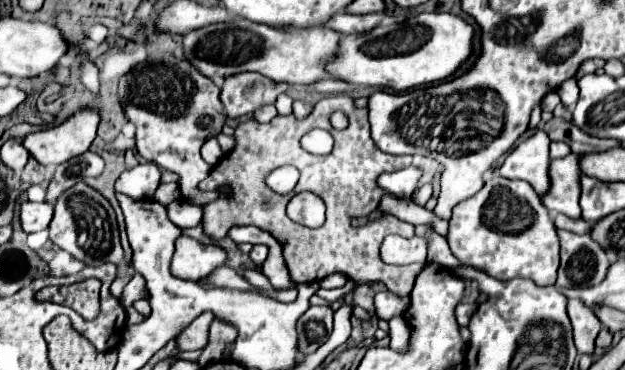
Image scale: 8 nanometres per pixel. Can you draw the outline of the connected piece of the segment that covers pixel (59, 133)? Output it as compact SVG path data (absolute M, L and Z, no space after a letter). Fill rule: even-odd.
M82 107L74 115L70 115L64 123L60 123L58 127L50 127L50 129L44 129L44 131L28 133L22 139L22 145L28 149L28 153L40 165L60 165L60 163L68 161L70 157L76 157L76 155L88 151L88 147L96 139L98 125L100 125L100 111L92 109L92 107Z

